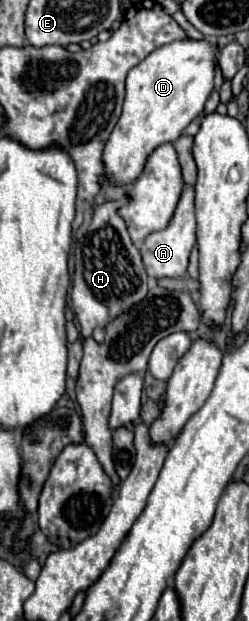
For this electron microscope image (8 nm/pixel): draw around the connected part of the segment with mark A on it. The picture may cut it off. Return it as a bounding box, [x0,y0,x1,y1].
[141,185,195,279]

